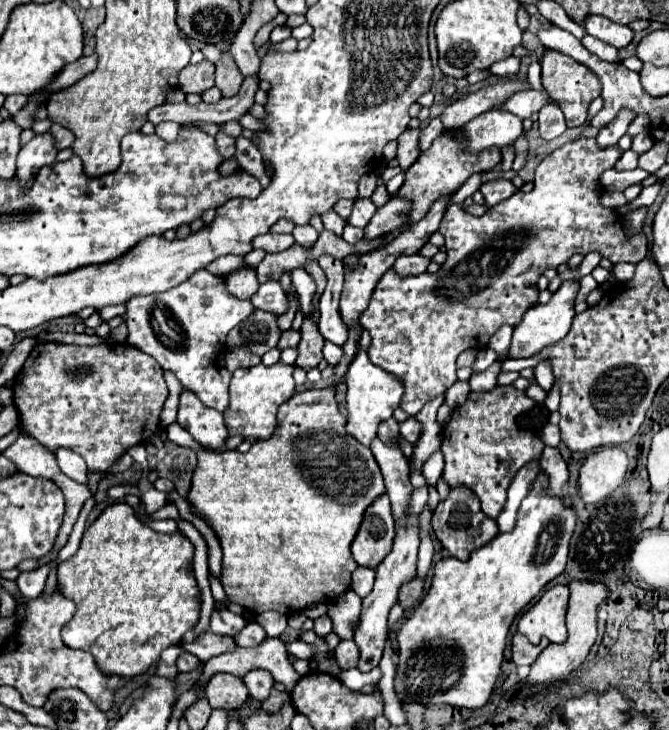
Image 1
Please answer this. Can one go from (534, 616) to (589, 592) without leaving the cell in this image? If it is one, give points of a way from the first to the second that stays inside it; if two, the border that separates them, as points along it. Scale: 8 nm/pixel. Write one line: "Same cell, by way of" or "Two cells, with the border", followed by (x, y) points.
Two cells, with the border (550, 642), (561, 644), (567, 640), (568, 631), (566, 626), (565, 615), (568, 609), (570, 599), (569, 586)

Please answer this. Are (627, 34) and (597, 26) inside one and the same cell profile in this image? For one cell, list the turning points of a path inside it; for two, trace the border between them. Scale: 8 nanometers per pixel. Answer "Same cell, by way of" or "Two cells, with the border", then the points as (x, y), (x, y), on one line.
Same cell, by way of (600, 33)

